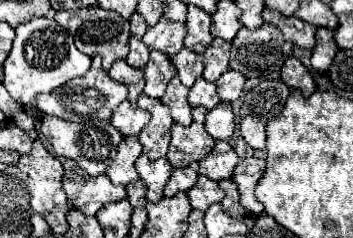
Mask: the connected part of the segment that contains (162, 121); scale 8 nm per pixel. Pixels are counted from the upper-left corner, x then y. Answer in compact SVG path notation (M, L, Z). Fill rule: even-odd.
M143 92L139 94L139 108L151 112L151 120L139 134L143 154L147 154L151 160L163 158L169 148L169 130L173 124L171 112L165 104L161 104L159 98L151 98Z

